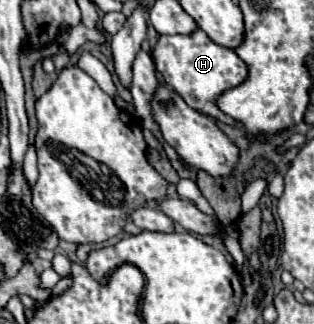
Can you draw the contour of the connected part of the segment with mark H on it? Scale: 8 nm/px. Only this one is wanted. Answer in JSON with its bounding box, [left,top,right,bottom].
[152,30,248,128]

